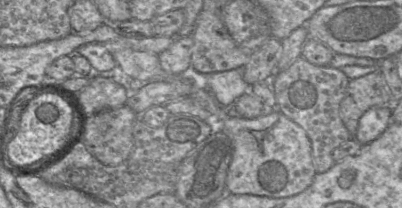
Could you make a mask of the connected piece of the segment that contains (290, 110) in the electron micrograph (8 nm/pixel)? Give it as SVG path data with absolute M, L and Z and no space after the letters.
M300 56L287 69L275 72L270 81L276 109L302 127L309 137L316 173L328 171L336 163L333 150L353 137L340 116L340 104L350 79L340 68L317 66Z

